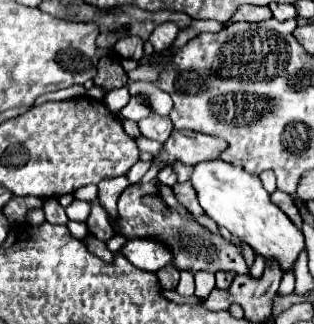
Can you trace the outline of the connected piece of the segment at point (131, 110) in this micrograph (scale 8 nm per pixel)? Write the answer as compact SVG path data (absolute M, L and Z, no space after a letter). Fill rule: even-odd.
M131 95L129 103L117 115L121 119L131 119L131 121L137 123L137 121L153 115L153 109L149 107L149 103L147 103L147 99L143 95Z

